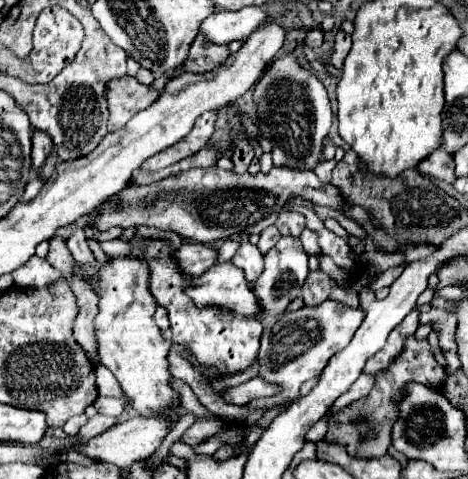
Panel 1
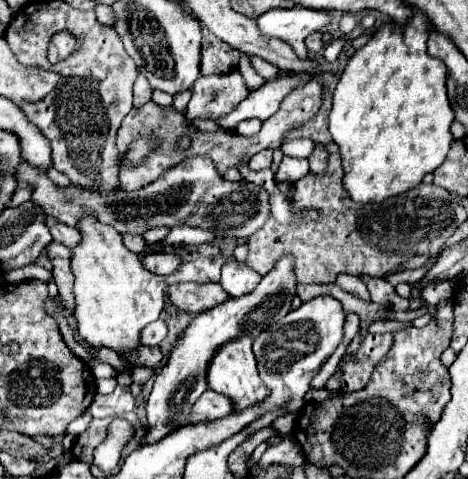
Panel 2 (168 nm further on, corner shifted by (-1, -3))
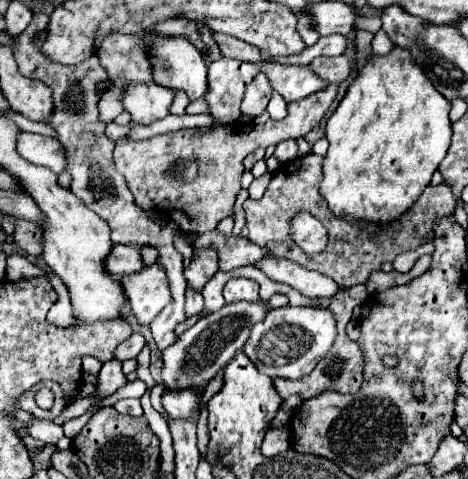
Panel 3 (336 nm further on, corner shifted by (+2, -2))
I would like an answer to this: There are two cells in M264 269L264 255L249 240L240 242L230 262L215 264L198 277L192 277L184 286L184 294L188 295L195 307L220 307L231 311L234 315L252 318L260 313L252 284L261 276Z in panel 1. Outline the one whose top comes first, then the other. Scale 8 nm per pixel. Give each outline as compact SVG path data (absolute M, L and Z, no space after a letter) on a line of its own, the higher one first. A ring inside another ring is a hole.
M245 240L240 242L239 248L236 249L230 263L233 263L239 270L243 270L247 283L253 284L261 276L264 269L264 255L259 252L256 245Z
M225 262L215 264L215 266L204 271L198 277L192 277L184 286L184 294L188 295L195 307L220 307L231 311L234 315L241 315L252 318L260 313L257 299L252 289L252 284L248 284L243 270L239 270L233 263Z

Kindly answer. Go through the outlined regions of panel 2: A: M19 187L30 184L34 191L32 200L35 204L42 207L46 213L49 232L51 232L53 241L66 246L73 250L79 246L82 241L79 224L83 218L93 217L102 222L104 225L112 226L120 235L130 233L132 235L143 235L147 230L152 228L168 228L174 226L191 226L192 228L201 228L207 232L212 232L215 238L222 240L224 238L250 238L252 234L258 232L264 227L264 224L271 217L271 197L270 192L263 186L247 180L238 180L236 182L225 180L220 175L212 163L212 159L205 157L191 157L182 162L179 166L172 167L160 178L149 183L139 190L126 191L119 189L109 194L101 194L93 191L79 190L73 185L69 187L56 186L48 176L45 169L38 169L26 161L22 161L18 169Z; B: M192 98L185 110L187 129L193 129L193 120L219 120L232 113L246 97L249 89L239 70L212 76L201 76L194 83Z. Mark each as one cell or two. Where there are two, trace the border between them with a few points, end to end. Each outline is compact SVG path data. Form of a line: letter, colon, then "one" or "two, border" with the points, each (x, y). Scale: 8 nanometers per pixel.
A: two, border (46, 215), (49, 214), (56, 217), (63, 223), (77, 229)
B: one

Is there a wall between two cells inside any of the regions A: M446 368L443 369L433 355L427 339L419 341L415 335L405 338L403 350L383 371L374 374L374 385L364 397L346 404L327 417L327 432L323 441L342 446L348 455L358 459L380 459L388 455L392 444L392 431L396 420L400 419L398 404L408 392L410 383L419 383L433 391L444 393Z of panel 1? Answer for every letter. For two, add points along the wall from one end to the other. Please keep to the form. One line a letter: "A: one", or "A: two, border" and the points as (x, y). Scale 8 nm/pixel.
A: one

